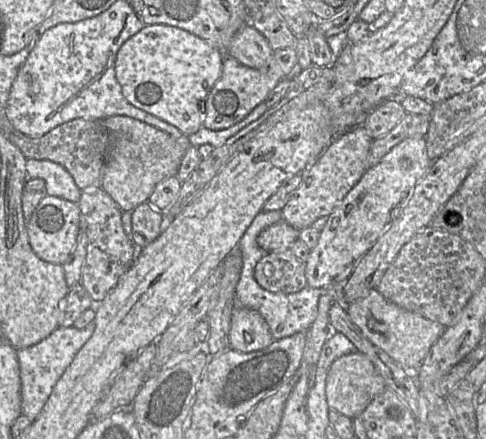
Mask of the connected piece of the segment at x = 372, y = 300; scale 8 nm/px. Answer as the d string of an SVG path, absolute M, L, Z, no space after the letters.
M376 289L371 290L366 297L345 306L350 320L365 338L411 373L419 368L430 348L446 328L438 322L397 306Z

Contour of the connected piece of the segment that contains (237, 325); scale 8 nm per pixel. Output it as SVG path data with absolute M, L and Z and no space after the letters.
M239 306L233 308L229 348L250 353L267 348L273 341L266 321L257 311Z

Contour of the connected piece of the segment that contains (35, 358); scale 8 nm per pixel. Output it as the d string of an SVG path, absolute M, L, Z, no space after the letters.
M95 322L85 328L57 327L45 339L27 348L17 350L21 381L21 413L32 422L39 415L54 385L60 379L76 354L95 330Z

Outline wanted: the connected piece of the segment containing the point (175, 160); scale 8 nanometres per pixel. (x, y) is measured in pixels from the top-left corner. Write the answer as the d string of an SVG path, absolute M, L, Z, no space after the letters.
M109 116L103 122L110 134L110 146L101 186L122 211L134 210L140 204L149 202L157 184L178 176L184 156L181 146L169 133L130 116Z

